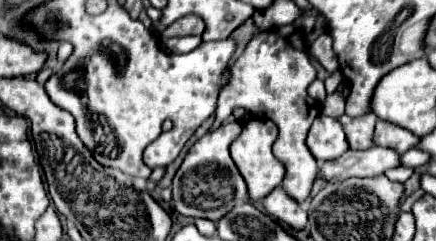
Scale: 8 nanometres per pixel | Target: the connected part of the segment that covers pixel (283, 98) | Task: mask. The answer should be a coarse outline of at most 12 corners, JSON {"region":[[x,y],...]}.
{"region":[[256,35],[218,99],[280,129],[282,189],[304,203],[320,171],[306,145],[320,105],[308,49]]}

